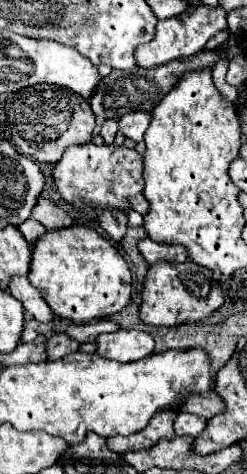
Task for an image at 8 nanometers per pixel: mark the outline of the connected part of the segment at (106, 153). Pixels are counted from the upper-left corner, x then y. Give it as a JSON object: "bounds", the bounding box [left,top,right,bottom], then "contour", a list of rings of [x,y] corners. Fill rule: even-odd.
{"bounds":[54,145,142,211],"contour":[[[72,145],[56,163],[54,181],[58,187],[58,195],[72,205],[108,205],[128,211],[130,207],[126,199],[142,193],[142,155],[138,155],[136,149],[128,149],[124,145]]]}

